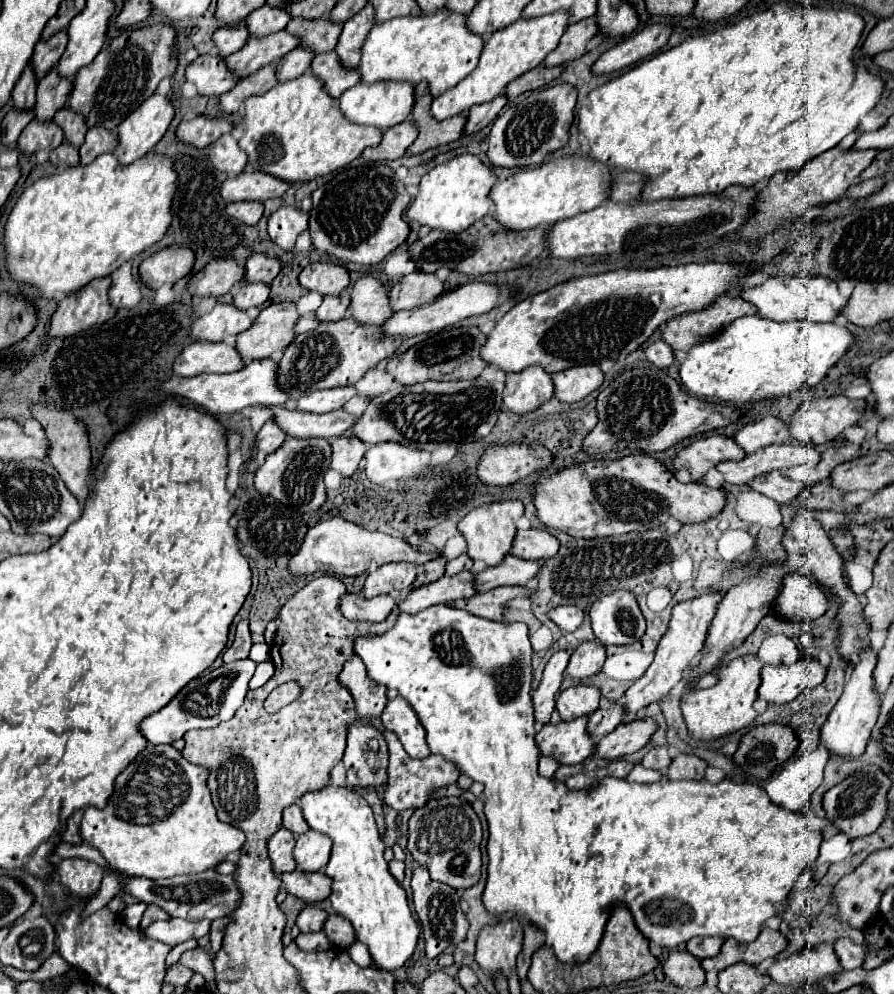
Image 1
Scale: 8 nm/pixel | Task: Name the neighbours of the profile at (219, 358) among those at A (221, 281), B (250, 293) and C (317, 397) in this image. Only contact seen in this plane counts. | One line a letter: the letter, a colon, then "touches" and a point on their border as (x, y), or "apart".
A: apart
B: apart
C: apart

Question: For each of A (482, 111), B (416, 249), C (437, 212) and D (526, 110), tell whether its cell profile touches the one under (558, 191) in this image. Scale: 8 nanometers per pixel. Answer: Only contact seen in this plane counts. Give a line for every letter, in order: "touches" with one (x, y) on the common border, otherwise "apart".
A: apart
B: touches (513, 229)
C: touches (489, 197)
D: touches (533, 167)

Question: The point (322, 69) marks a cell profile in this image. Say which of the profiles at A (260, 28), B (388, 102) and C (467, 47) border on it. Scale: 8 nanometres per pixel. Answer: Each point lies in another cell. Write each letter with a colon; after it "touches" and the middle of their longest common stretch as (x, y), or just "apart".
A: apart
B: touches (347, 89)
C: touches (358, 75)

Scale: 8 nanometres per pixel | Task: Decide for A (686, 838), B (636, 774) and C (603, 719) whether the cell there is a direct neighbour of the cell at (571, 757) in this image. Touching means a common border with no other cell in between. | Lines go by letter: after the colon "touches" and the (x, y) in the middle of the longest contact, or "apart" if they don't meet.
A: touches (537, 745)
B: apart
C: touches (587, 731)

